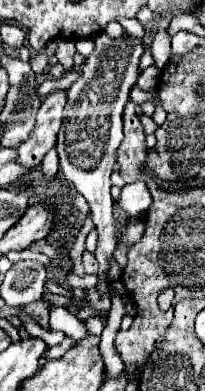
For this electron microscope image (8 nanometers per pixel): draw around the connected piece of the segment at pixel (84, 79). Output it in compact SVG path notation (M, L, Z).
M106 33L94 37L94 51L86 59L80 69L80 79L68 89L68 103L64 109L62 127L58 133L58 157L60 157L60 171L66 175L68 181L74 183L76 191L84 195L90 203L90 213L94 225L98 229L98 245L94 251L96 261L100 263L98 271L98 293L108 293L108 271L112 253L116 251L116 239L120 223L112 211L112 197L110 197L110 173L116 165L116 149L122 141L122 111L124 101L128 101L128 93L140 75L140 55L144 53L142 43L124 35L120 39L110 39Z

